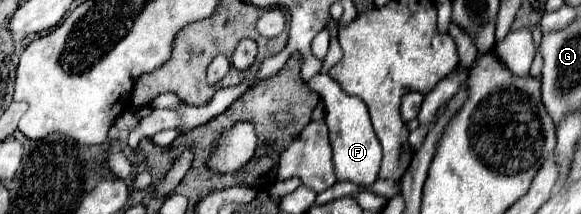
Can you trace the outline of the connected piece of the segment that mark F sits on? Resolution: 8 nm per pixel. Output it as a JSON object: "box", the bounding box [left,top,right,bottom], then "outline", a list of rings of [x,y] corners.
{"box":[308,73,382,187],"outline":[[[320,73],[308,81],[308,85],[322,97],[326,109],[326,125],[330,129],[330,145],[334,153],[334,169],[338,181],[350,181],[360,187],[370,187],[378,179],[380,161],[382,161],[382,147],[380,141],[370,129],[368,107],[362,99],[356,99],[340,89],[340,85],[326,73]]]}

